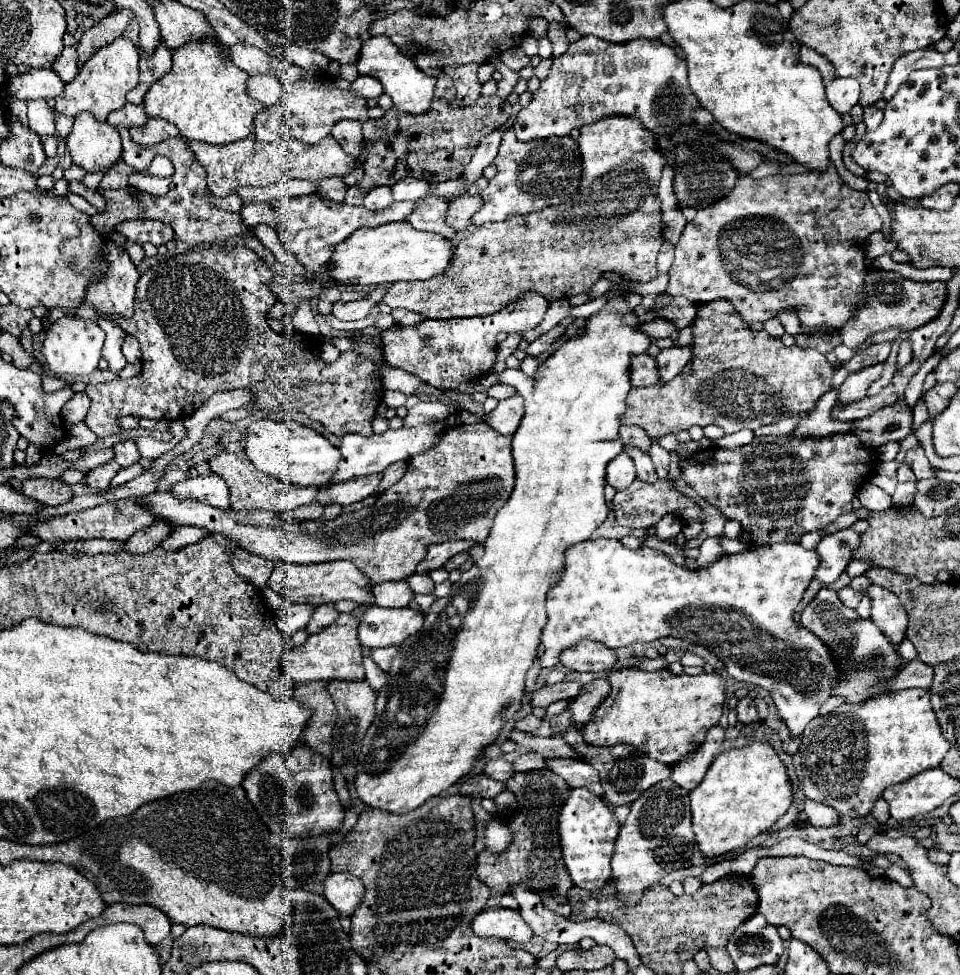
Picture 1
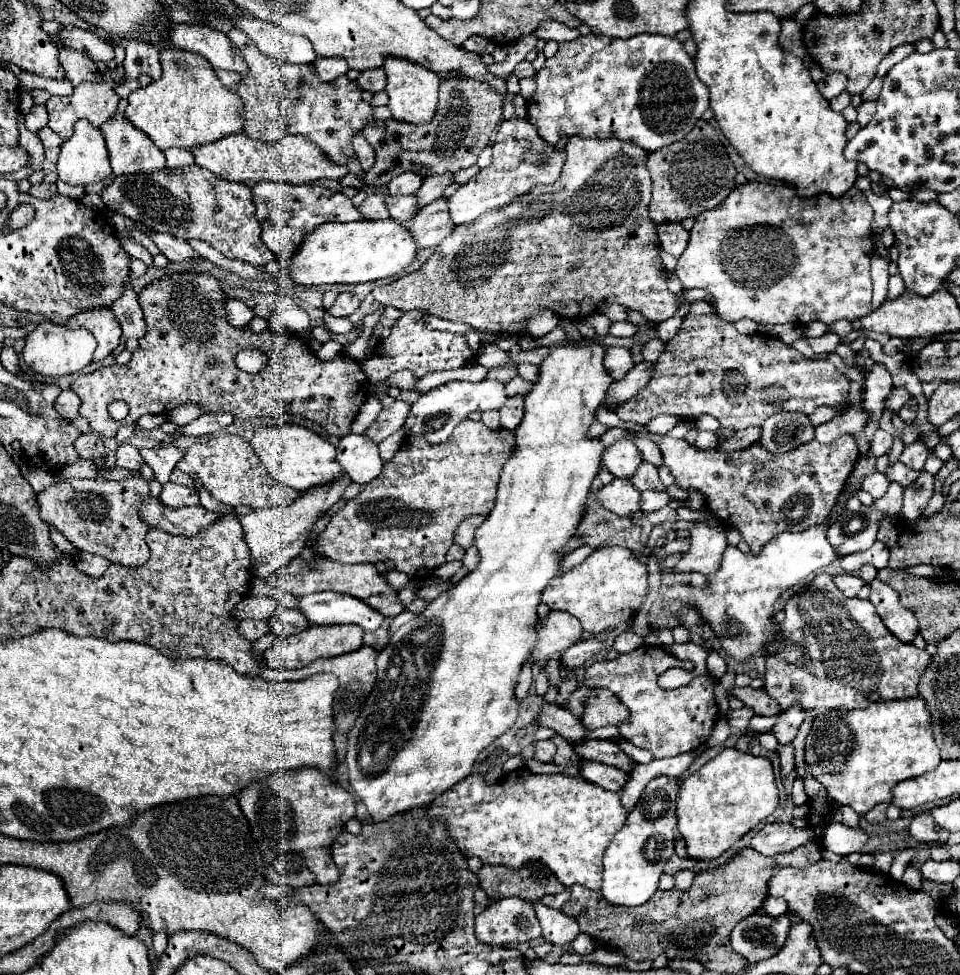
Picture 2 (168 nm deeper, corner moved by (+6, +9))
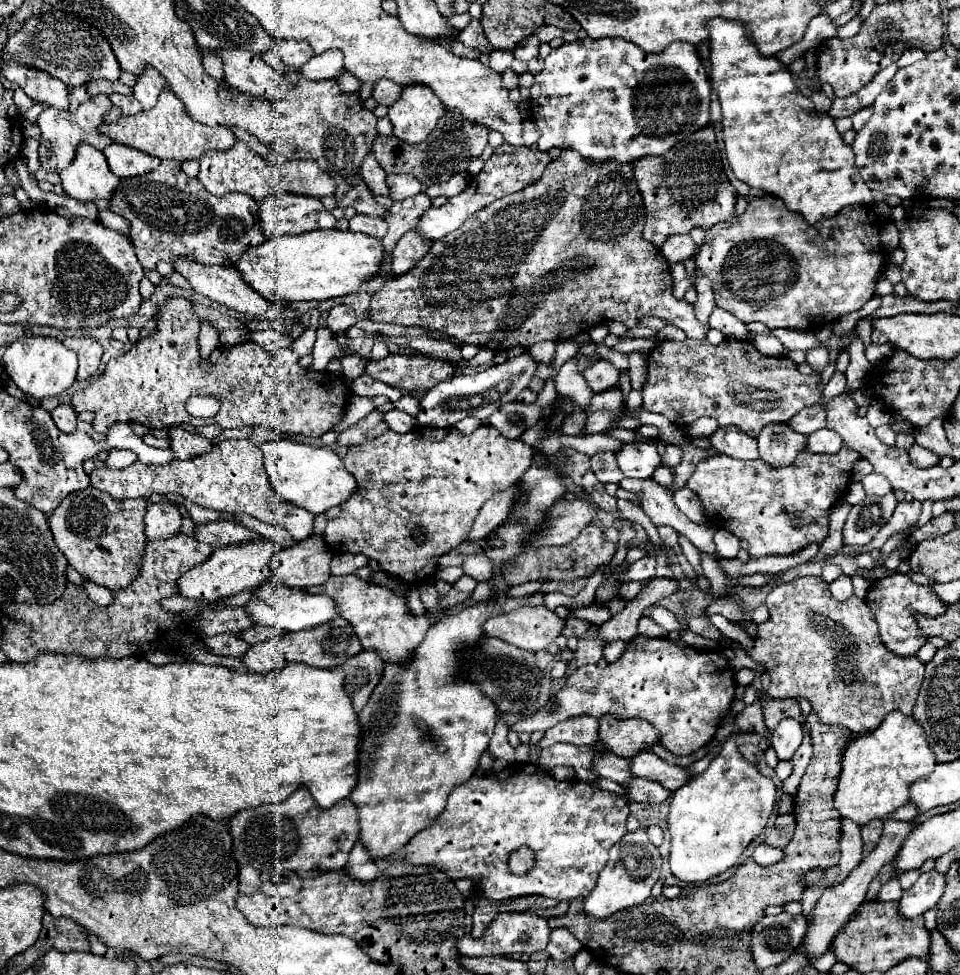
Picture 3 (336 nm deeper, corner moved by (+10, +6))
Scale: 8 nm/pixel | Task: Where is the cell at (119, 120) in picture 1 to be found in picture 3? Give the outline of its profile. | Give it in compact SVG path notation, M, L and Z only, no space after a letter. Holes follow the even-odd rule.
M111 142L103 150L103 154L109 162L111 172L119 178L131 178L131 176L147 174L149 170L155 170L161 164L159 158L151 158L149 154L143 154L141 150L123 146L119 142Z

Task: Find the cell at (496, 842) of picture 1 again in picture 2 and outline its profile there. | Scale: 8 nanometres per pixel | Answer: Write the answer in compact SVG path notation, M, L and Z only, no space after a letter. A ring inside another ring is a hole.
M527 767L503 775L495 783L487 783L481 773L473 773L453 789L439 795L431 805L431 819L443 821L449 829L449 839L455 841L459 851L469 857L479 857L485 865L507 865L521 869L527 863L543 863L565 887L583 885L587 889L601 887L601 859L613 835L625 825L629 811L621 805L617 793L607 791L583 777L567 777L559 773L533 773Z

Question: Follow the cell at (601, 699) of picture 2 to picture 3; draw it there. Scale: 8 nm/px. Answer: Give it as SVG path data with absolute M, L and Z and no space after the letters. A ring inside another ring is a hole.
M605 714L599 718L599 742L613 754L627 758L627 754L635 754L645 750L649 744L657 744L657 732L645 720L617 720L615 716Z

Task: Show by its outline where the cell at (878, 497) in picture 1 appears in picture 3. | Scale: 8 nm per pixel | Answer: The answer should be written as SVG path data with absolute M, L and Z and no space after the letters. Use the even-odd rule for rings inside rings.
M875 472L866 475L861 483L865 488L865 492L867 492L867 496L885 496L893 490L890 483L887 482L887 478L879 476Z

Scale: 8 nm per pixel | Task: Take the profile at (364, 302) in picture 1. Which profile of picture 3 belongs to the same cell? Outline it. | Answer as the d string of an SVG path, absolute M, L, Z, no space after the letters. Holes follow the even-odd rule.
M335 304L335 306L327 312L327 328L329 328L333 334L339 334L339 332L351 328L355 322L357 322L355 312L353 312L353 308L347 306L347 304Z

